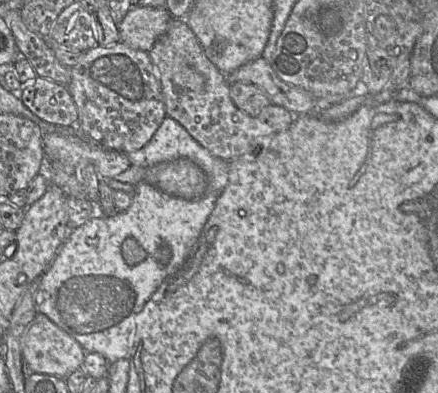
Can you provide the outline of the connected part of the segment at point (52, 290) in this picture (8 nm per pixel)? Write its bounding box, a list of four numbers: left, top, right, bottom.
[35,177,218,364]

